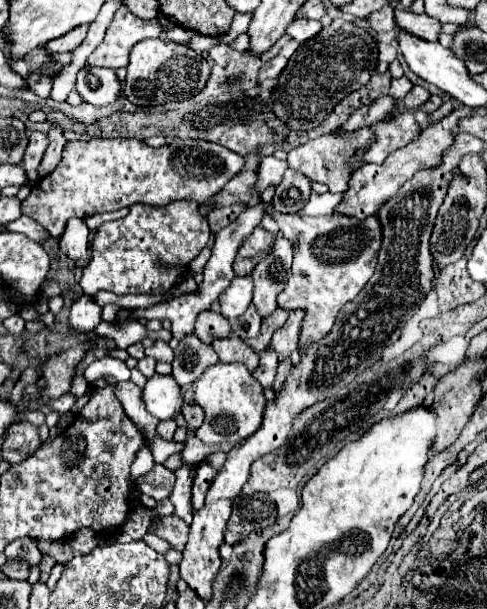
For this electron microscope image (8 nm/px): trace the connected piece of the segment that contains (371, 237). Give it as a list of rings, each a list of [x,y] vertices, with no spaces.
[[[266,206],[264,212],[270,214],[278,222],[280,232],[296,244],[292,274],[286,282],[286,288],[278,294],[278,306],[286,310],[306,310],[300,336],[302,350],[330,332],[334,318],[342,308],[342,300],[356,298],[374,274],[382,240],[380,222],[376,216],[370,216],[366,220],[342,214],[320,218],[302,218],[298,214],[282,216],[282,212],[274,212],[272,206]]]

